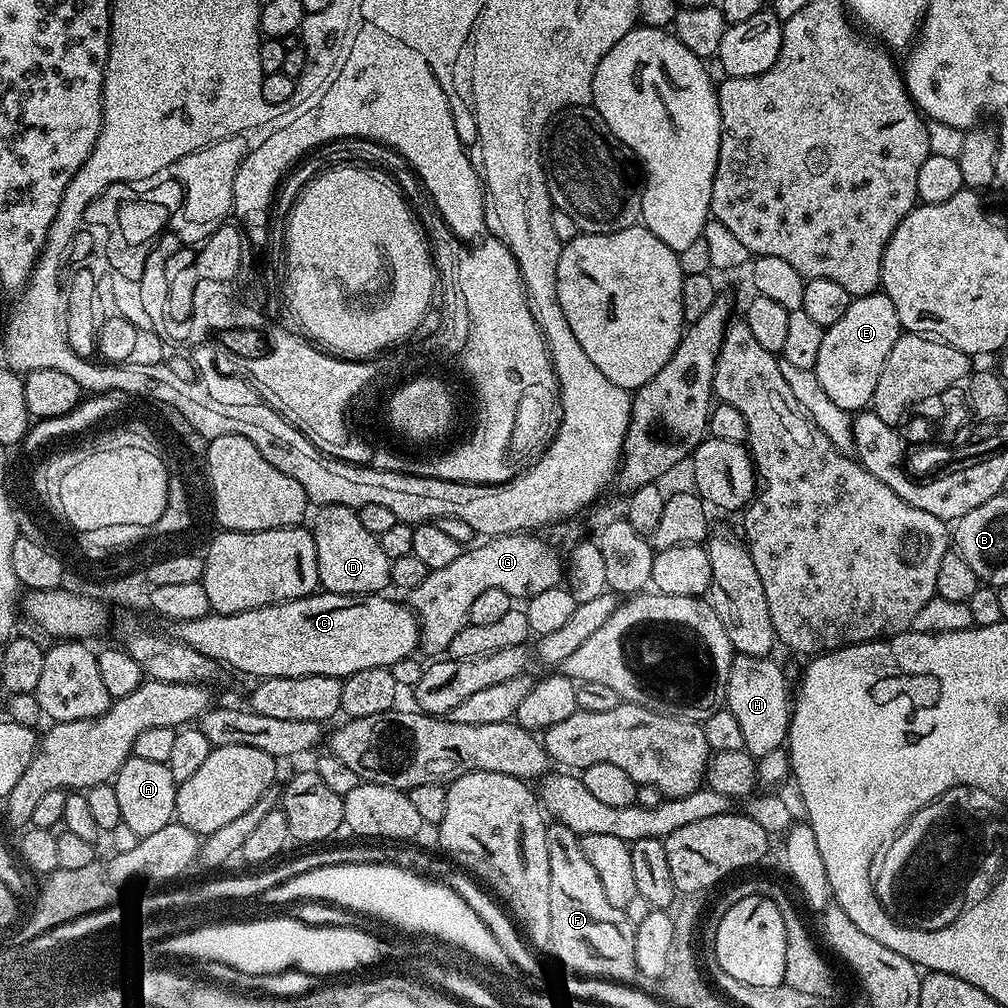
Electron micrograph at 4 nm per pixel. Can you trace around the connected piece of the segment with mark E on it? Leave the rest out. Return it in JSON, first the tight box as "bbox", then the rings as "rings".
{"bbox":[814,290,902,414],"rings":[[[877,290],[869,296],[858,296],[852,299],[850,306],[846,306],[846,314],[824,330],[822,346],[818,350],[818,362],[814,369],[818,382],[822,382],[822,390],[830,397],[830,402],[842,406],[850,414],[855,414],[867,409],[874,398],[874,390],[878,390],[878,374],[882,374],[882,366],[886,366],[886,358],[890,350],[894,350],[894,342],[902,334],[898,322],[898,310],[894,310],[894,302],[884,295],[883,291]]]}

